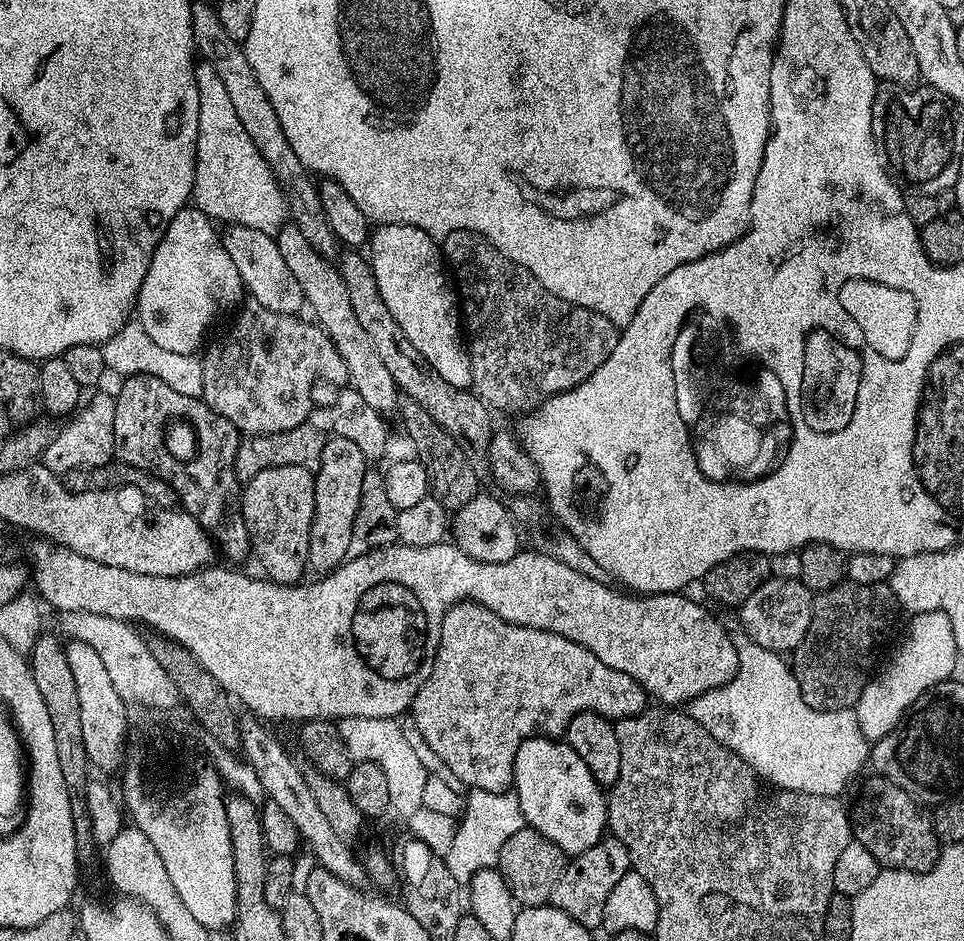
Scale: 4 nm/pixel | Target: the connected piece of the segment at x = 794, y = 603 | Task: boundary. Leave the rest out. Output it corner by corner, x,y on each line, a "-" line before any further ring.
773,575
744,604
739,605
740,624
749,641
768,651
781,654
791,653
802,642
812,617
812,602
814,594
798,578
792,580
788,576

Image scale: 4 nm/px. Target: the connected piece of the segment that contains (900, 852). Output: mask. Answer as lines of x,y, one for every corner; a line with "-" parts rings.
873,775
864,784
856,805
851,805
850,819
855,843
866,846
870,854
884,868
897,868
907,872
928,872
940,857
940,839
932,825
931,815
917,804
906,790
894,782

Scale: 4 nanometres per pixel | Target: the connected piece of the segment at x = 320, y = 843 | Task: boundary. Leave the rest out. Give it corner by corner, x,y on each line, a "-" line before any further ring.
245,716
239,719
240,752
246,764
254,773
258,786
269,795
269,801
281,807
294,826
301,839
308,844
309,853
317,860
317,865
334,874
340,881
362,888
367,885
367,872
361,861
353,857
355,845
345,837
345,831
330,823
321,811
313,793
310,791
303,769
299,769
277,738
259,719

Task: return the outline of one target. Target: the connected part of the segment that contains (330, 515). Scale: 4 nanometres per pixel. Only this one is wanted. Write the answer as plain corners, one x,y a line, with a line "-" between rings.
332,434
325,439
320,465
314,470
314,522
310,526
310,550
308,551
308,568
316,571
317,577
327,576
339,568
352,552
352,535
354,534
354,514
358,514
358,498
362,498
362,478
370,471
370,462
354,446
354,442

